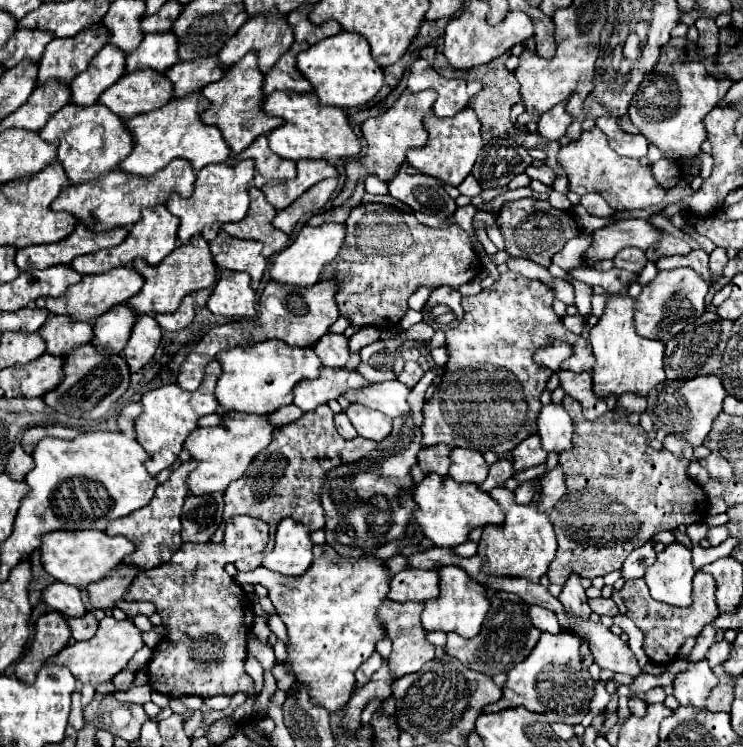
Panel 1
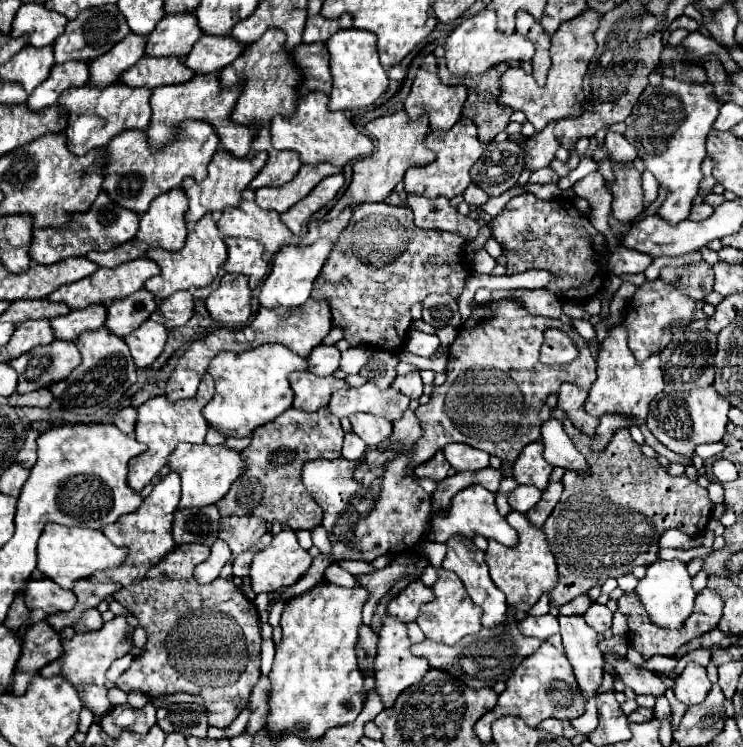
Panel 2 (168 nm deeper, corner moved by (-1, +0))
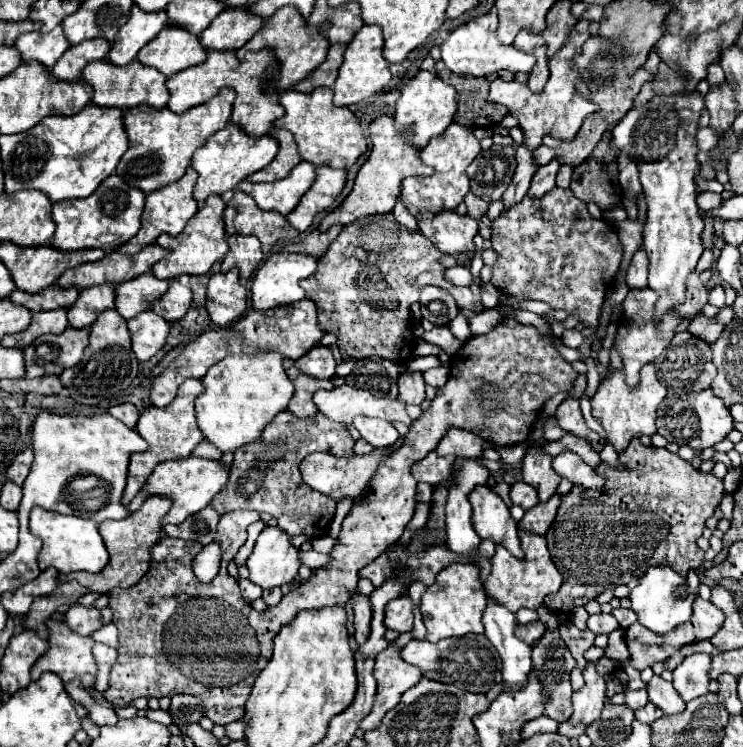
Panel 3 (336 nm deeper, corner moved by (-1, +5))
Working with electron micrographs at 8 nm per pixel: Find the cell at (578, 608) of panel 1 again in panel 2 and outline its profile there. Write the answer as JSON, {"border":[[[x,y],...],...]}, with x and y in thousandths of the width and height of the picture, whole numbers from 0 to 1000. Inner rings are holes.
{"border":[[[782,822],[771,825],[752,825],[758,867],[763,884],[769,886],[779,924],[795,934],[803,929],[812,905],[812,873],[806,867],[806,851]]]}

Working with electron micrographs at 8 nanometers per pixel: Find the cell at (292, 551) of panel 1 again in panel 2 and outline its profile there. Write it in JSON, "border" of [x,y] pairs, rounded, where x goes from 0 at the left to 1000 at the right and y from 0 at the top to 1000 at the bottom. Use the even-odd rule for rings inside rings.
{"border":[[[381,701],[381,710],[373,718],[367,718],[367,726],[357,736],[343,742],[343,747],[338,752],[338,768],[335,768],[338,787],[343,795],[349,795],[349,793],[367,793],[378,784],[392,784],[392,782],[397,782],[400,774],[405,774],[419,760],[419,752],[421,752],[421,747],[416,744],[413,736],[408,736],[402,731],[397,712],[386,701]]]}

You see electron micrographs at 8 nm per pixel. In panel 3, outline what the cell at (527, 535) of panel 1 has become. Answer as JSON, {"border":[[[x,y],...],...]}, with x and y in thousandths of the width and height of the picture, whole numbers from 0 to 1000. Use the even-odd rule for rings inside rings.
{"border":[[[699,711],[699,719],[701,719],[701,735],[707,738],[707,748],[693,748],[680,732],[669,730],[669,738],[661,748],[661,767],[653,775],[655,799],[669,802],[688,821],[696,821],[701,813],[723,818],[731,810],[731,802],[742,794],[750,794],[750,788],[758,780],[758,772],[752,762],[744,756],[742,743],[736,738],[734,719],[707,711]]]}

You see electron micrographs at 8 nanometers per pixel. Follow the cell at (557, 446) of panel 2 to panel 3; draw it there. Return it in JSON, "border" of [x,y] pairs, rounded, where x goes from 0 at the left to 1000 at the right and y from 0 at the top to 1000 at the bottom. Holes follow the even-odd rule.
{"border":[[[760,604],[760,606],[752,606],[747,614],[744,614],[744,628],[766,641],[771,649],[779,649],[785,655],[809,655],[814,649],[812,639],[806,639],[801,633],[798,625],[793,625],[779,609],[774,609],[771,604]]]}

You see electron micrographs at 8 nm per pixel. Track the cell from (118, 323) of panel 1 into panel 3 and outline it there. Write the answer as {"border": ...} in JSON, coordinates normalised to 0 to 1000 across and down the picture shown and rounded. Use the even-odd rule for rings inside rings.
{"border":[[[192,365],[179,376],[168,376],[168,382],[157,382],[155,414],[168,427],[176,427],[192,416],[201,416],[206,403],[211,403],[211,398],[217,398],[225,384],[225,376],[206,371],[206,365]]]}

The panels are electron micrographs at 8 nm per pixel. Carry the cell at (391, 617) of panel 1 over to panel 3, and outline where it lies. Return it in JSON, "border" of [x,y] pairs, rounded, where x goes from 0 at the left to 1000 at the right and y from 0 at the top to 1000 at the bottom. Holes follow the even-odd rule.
{"border":[[[524,863],[521,869],[515,869],[507,877],[505,893],[502,893],[502,906],[507,912],[507,930],[505,930],[499,954],[489,965],[483,965],[483,976],[489,976],[489,979],[507,976],[515,957],[524,949],[534,946],[534,941],[540,938],[540,928],[545,928],[548,922],[553,922],[556,917],[564,914],[567,898],[561,893],[545,888],[537,877],[537,869]]]}

